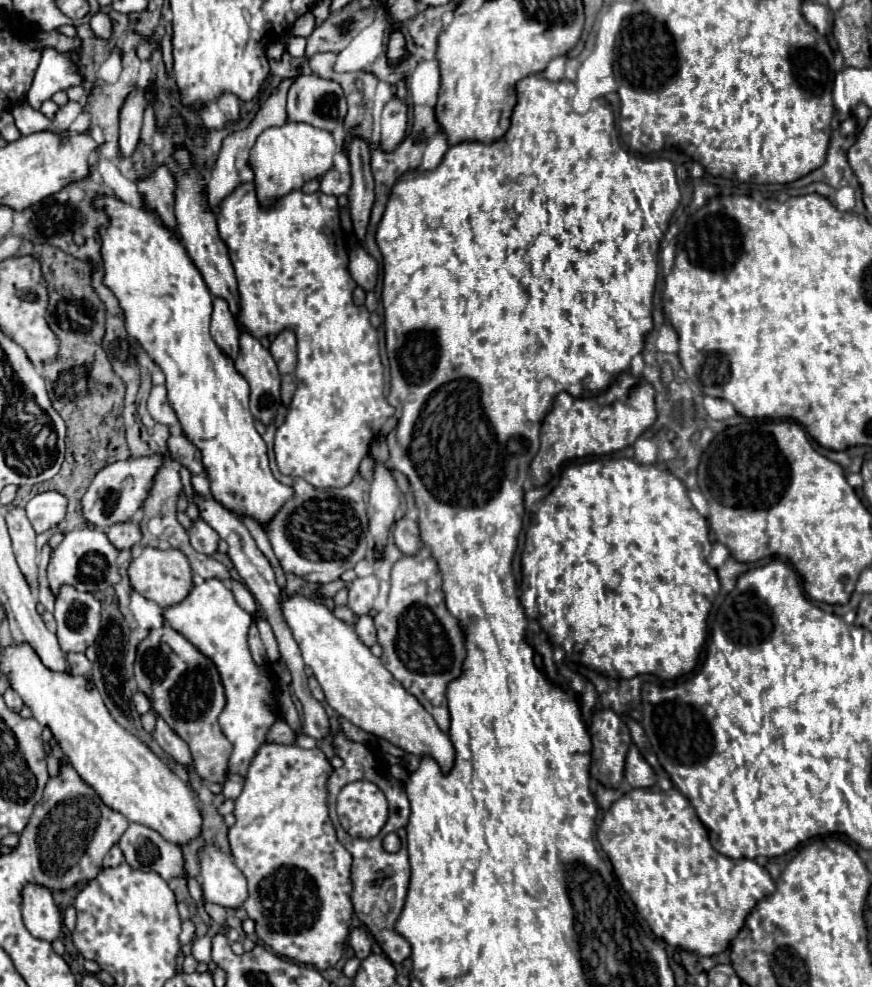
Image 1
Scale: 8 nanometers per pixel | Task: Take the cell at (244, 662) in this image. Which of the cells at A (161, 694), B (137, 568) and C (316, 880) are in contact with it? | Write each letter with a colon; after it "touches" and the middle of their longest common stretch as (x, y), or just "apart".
A: touches (221, 684)
B: touches (179, 601)
C: touches (253, 756)

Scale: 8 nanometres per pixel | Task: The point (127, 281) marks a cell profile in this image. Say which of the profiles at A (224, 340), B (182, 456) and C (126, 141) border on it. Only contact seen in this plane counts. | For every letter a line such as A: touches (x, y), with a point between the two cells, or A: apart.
A: touches (213, 338)
B: touches (195, 448)
C: apart

